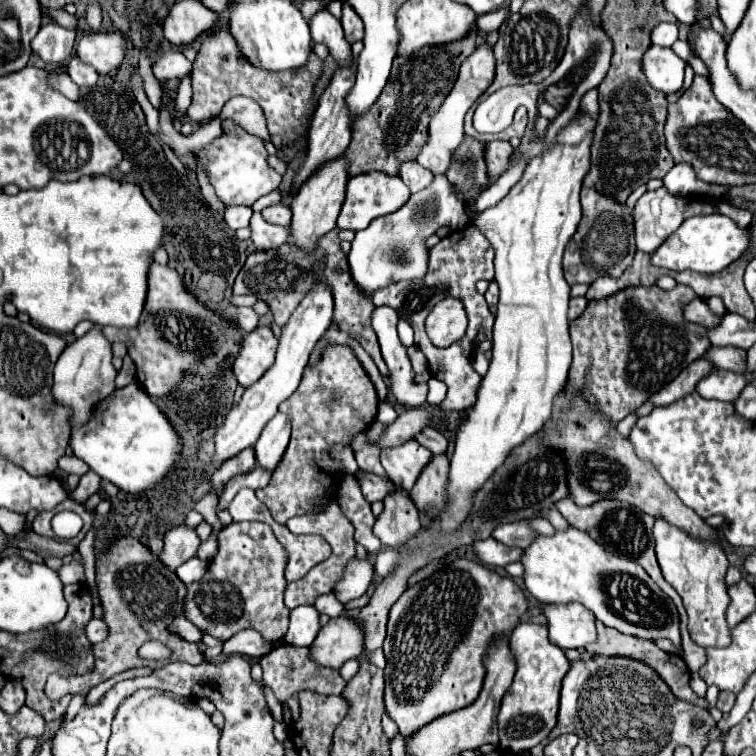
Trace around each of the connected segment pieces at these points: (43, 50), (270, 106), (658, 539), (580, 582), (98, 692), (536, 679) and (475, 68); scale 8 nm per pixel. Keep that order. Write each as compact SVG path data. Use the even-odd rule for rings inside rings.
M49 22L43 24L37 36L31 40L31 48L43 62L65 66L73 56L75 38L75 30L67 30L57 22Z
M221 28L213 34L209 34L199 48L199 56L193 64L193 74L191 74L193 102L187 110L187 116L193 122L211 120L221 114L225 102L231 100L233 96L249 96L265 112L267 130L269 130L273 146L277 150L283 150L285 146L291 146L299 138L307 136L309 120L315 112L313 90L315 90L315 84L321 78L321 74L323 74L323 60L313 50L309 54L307 64L301 68L295 68L295 70L267 72L263 68L257 68L255 64L245 60L231 30Z
M655 520L653 536L655 536L655 552L657 552L661 572L663 572L665 580L677 590L677 594L681 596L683 606L687 610L687 616L689 616L687 626L689 626L691 638L699 646L705 646L705 648L707 646L727 646L731 640L731 634L729 634L729 626L725 622L725 610L729 606L729 594L727 594L727 584L725 584L725 572L727 572L729 562L727 562L725 552L721 552L721 548L713 548L713 544L701 544L701 540L689 540L685 536L685 532L665 524L665 520Z
M569 526L567 530L555 530L553 536L537 534L523 550L521 564L525 568L525 586L539 602L581 602L605 626L645 640L669 638L681 654L679 618L673 600L661 592L635 560L605 552L605 548L593 542L587 532Z
M115 676L115 678L111 678L111 680L107 680L107 682L103 682L103 684L99 684L97 688L93 688L89 694L87 694L87 698L85 698L85 704L87 706L95 706L103 696L105 696L105 692L115 684L115 682L119 682L119 680L125 680L125 676Z
M519 624L509 636L509 648L513 652L517 672L511 688L505 692L501 702L499 744L503 750L517 754L521 750L531 750L543 742L557 724L559 690L561 680L569 670L569 660L559 646L549 642L547 628L539 624Z
M481 44L465 60L465 64L461 64L459 78L457 78L453 90L449 92L449 96L443 100L441 108L431 118L431 122L429 122L429 140L419 150L417 164L421 164L423 168L431 170L433 174L445 174L447 172L447 168L449 168L449 164L453 160L453 152L457 150L457 146L465 138L465 132L463 132L463 116L473 106L473 102L489 88L489 84L493 82L493 72L495 72L495 56L493 56L493 50L487 44Z

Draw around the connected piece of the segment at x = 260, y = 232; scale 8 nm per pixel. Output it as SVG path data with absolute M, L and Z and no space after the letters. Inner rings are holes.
M253 212L251 217L251 240L257 250L271 250L279 248L291 238L291 226L279 226L279 224L269 224L261 212Z

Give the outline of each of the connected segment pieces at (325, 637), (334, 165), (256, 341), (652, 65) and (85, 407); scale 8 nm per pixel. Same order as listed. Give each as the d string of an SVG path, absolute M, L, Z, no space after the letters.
M343 616L331 618L309 646L309 656L313 662L335 670L347 660L357 658L361 652L361 628Z
M339 156L337 160L329 160L327 164L321 164L299 188L299 192L293 196L291 202L291 212L293 212L293 244L299 248L309 248L313 250L315 240L323 236L325 232L335 228L341 204L345 200L345 190L349 182L349 160L345 156Z
M257 326L253 332L243 334L239 354L233 362L233 374L241 386L257 382L265 370L273 364L277 350L277 338L269 326Z
M651 46L643 56L643 74L647 82L665 94L673 94L683 86L685 62L671 50L661 46Z
M93 326L85 336L77 338L73 344L65 348L65 352L59 356L55 364L55 384L53 384L53 398L59 404L71 406L75 416L73 424L83 424L89 418L91 408L109 396L115 390L115 376L117 370L111 364L113 352L111 352L111 342L103 336L101 326Z

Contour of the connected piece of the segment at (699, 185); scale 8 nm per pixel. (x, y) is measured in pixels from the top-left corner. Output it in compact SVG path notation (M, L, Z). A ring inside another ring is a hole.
M675 164L663 178L663 184L675 196L721 196L721 186L697 180L689 164Z

